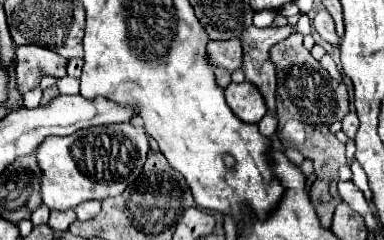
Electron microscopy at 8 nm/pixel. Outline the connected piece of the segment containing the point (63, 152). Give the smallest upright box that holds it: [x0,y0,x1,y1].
[37,123,149,211]

